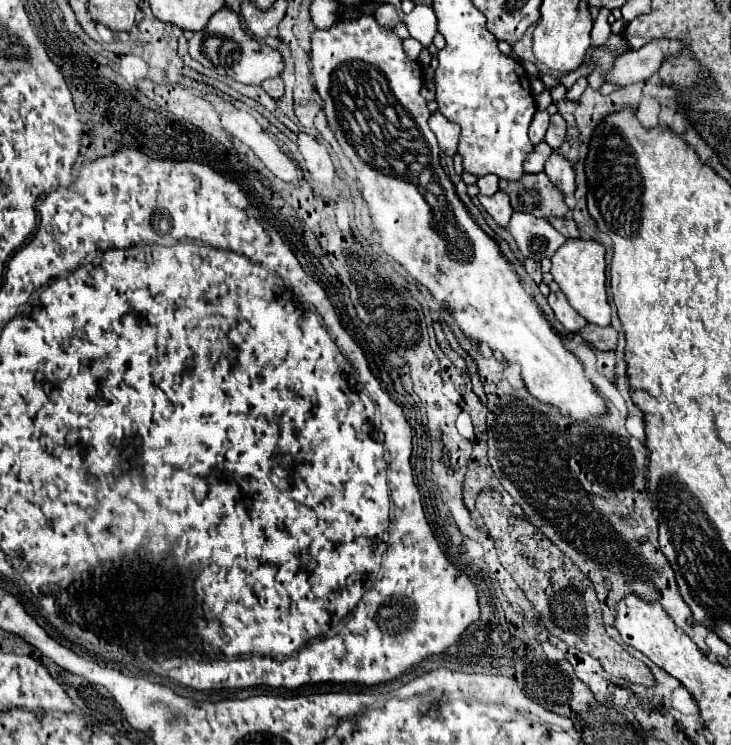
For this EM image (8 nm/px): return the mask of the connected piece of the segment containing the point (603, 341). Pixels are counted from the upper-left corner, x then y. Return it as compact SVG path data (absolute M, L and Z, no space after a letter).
M586 325L580 331L580 337L594 349L598 351L612 351L616 349L618 343L618 333L612 327L596 327L596 325Z

